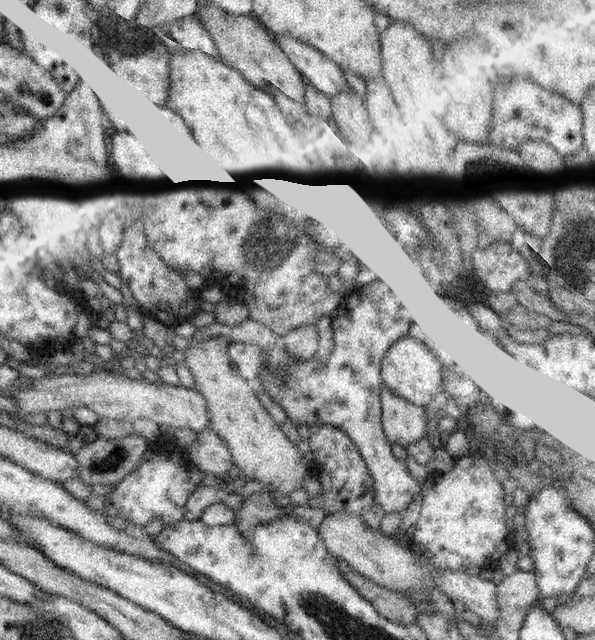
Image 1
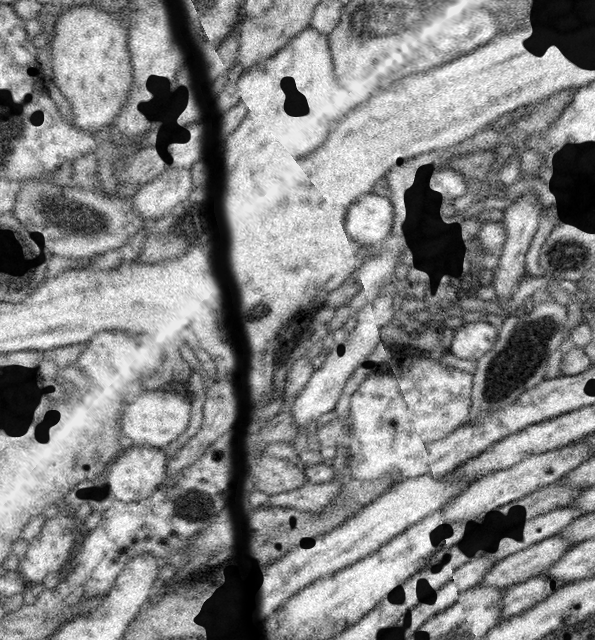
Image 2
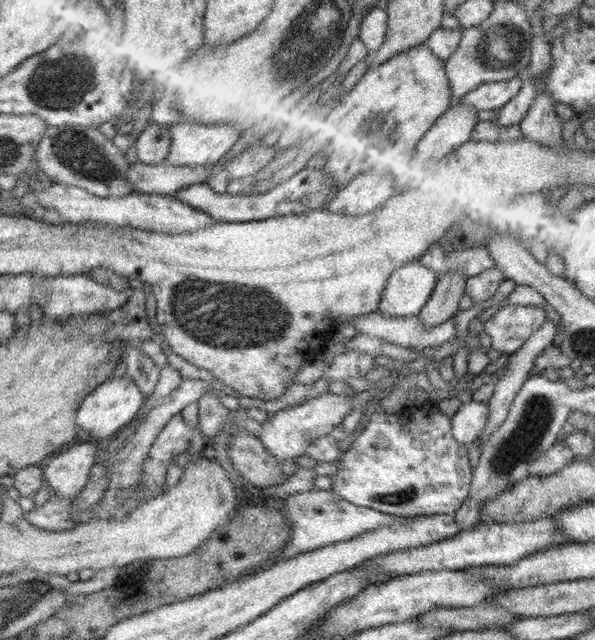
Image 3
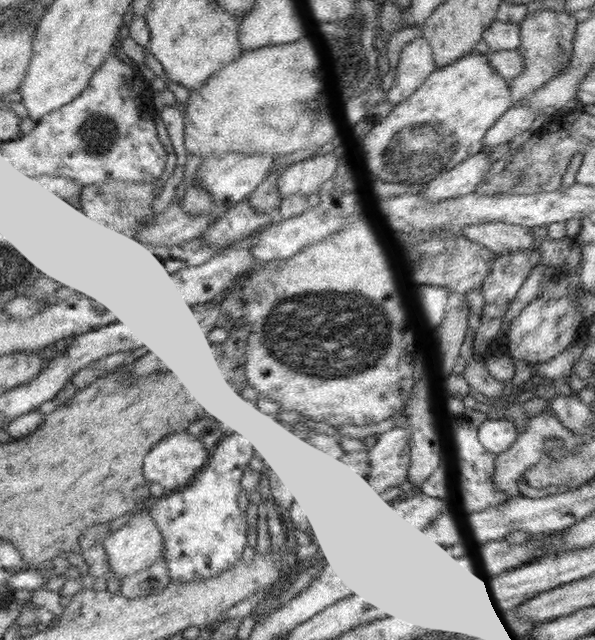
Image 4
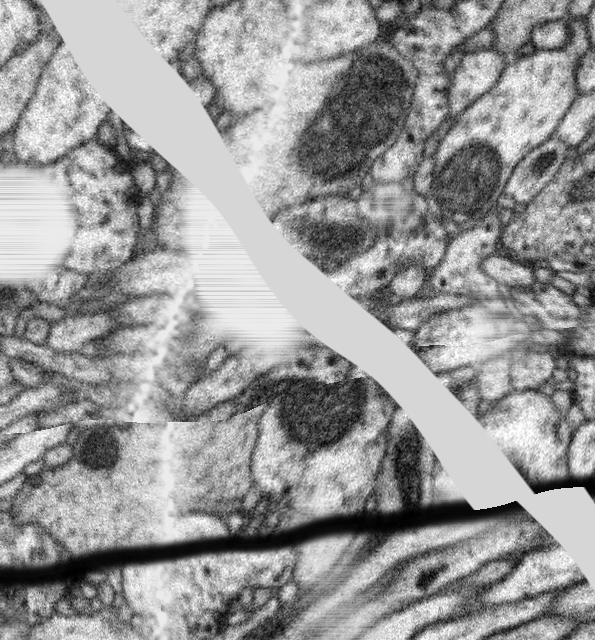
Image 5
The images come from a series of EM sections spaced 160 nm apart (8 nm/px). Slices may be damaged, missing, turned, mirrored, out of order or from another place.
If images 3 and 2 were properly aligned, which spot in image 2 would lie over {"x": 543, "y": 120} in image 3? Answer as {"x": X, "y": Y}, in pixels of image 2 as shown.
{"x": 517, "y": 25}

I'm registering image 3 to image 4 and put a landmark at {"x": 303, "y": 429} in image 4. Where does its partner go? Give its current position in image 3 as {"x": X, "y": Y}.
{"x": 204, "y": 399}

